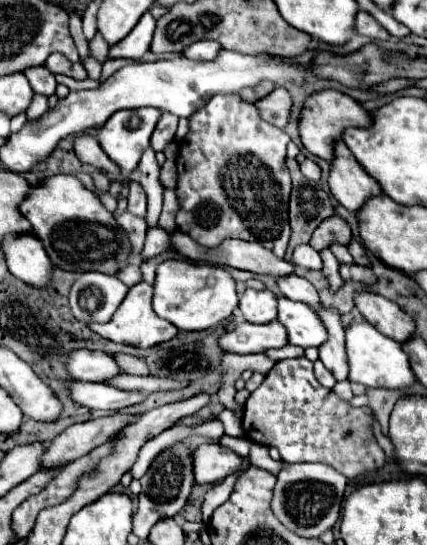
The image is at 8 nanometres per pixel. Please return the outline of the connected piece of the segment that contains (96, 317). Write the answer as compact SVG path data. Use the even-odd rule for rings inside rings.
M86 272L86 274L78 276L78 280L74 282L74 286L70 290L70 308L72 308L72 314L84 324L108 322L112 318L112 314L116 312L116 308L126 298L126 294L128 294L128 286L124 282L120 282L116 276L102 274L102 272ZM84 288L96 288L100 292L102 304L98 310L86 312L80 308L78 298Z

